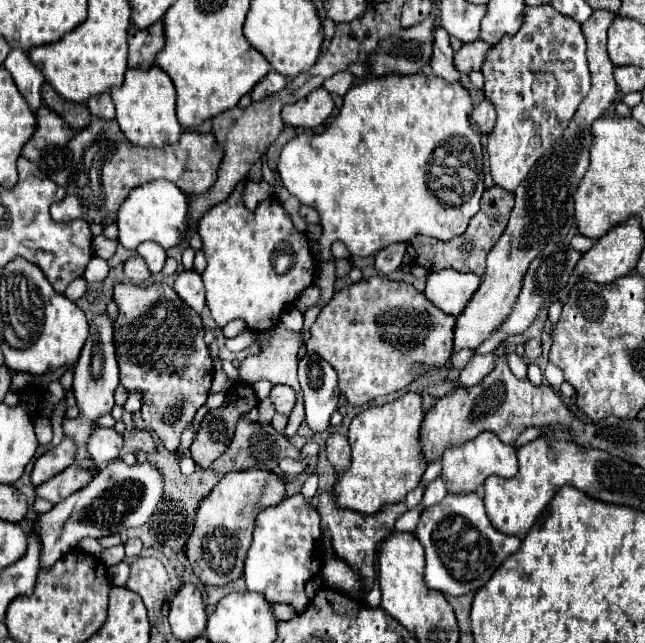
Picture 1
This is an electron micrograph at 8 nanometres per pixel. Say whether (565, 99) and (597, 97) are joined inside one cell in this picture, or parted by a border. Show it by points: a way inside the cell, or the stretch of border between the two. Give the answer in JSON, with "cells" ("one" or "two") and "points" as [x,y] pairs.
{"cells":"two","points":[[560,139],[563,138],[564,130],[567,130],[571,119],[575,117],[576,110],[579,109],[580,104],[590,91],[591,78],[587,59]]}

